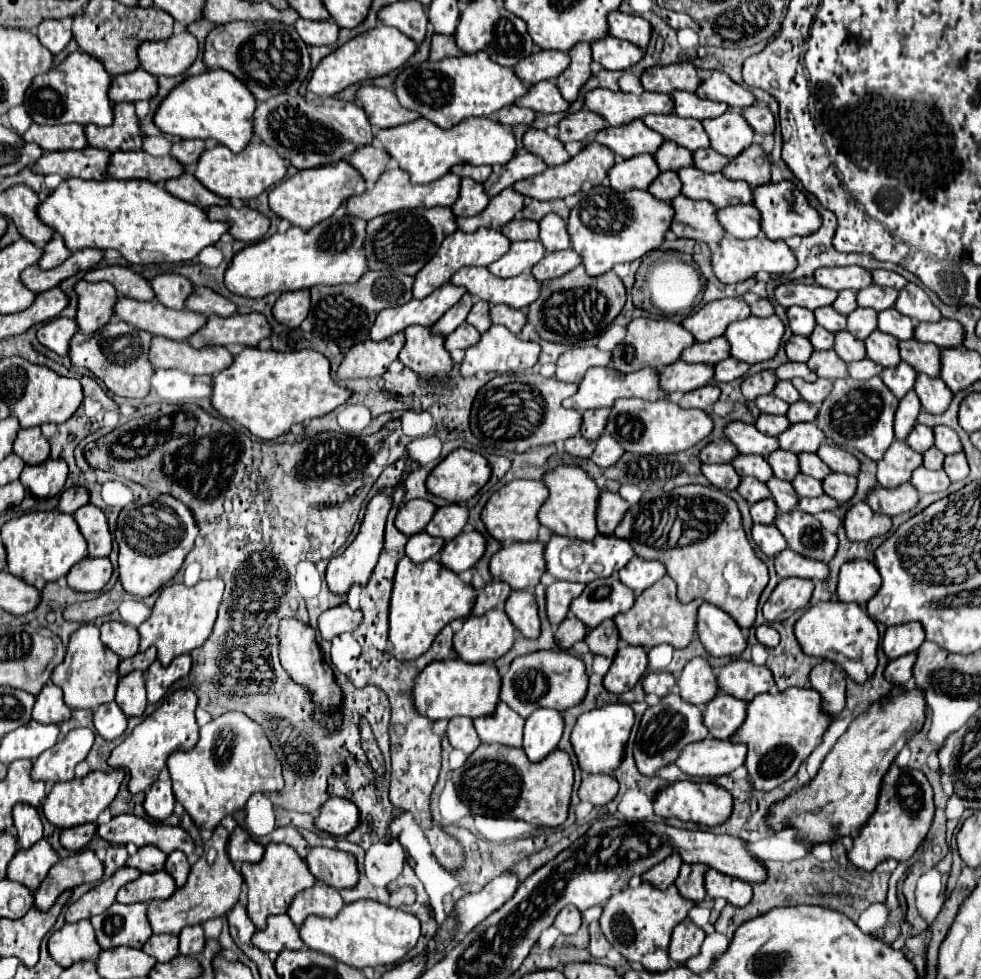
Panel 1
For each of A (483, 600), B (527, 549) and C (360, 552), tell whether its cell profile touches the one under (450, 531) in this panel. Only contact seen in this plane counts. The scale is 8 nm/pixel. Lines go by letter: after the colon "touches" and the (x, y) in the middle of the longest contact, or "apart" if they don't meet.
A: apart
B: apart
C: apart

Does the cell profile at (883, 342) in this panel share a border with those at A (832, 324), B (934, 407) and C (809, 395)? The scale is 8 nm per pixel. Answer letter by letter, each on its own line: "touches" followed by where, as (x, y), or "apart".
A: apart
B: apart
C: apart

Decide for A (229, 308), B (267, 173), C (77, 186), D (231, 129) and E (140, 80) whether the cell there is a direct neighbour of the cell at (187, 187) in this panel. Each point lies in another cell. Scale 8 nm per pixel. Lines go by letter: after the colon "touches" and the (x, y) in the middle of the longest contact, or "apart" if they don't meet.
A: apart
B: touches (210, 190)
C: touches (182, 199)
D: apart
E: apart

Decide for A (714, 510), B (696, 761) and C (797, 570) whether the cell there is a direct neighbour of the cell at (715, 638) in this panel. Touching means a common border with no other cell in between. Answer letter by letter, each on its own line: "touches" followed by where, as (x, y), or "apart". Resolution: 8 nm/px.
A: touches (726, 612)
B: apart
C: apart

